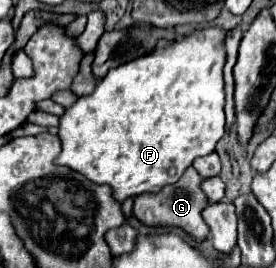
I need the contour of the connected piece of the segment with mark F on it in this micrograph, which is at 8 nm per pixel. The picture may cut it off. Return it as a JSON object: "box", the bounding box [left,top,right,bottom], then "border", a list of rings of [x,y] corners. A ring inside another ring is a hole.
{"box":[54,28,226,202],"border":[[[208,28],[180,38],[174,46],[162,46],[162,50],[154,50],[154,54],[146,58],[138,58],[138,62],[110,70],[110,74],[96,84],[92,94],[78,98],[62,114],[58,124],[62,152],[54,164],[70,168],[94,184],[110,186],[118,202],[140,194],[156,194],[162,186],[178,182],[192,160],[214,152],[216,142],[224,136],[222,68],[226,50],[222,44],[224,32],[220,28]]]}

